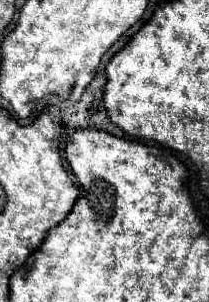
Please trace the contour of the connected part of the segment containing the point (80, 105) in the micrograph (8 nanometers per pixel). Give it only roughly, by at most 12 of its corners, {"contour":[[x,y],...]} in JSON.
{"contour":[[104,62],[78,102],[54,100],[64,126],[96,126],[114,136],[114,126],[102,102],[106,86]]}

